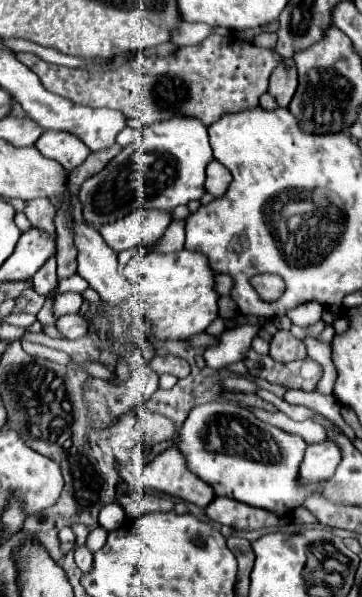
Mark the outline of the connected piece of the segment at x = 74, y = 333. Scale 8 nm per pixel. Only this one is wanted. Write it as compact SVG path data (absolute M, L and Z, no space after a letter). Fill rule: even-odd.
M65 314L57 320L57 328L65 334L65 338L75 340L91 332L89 320L83 314Z

